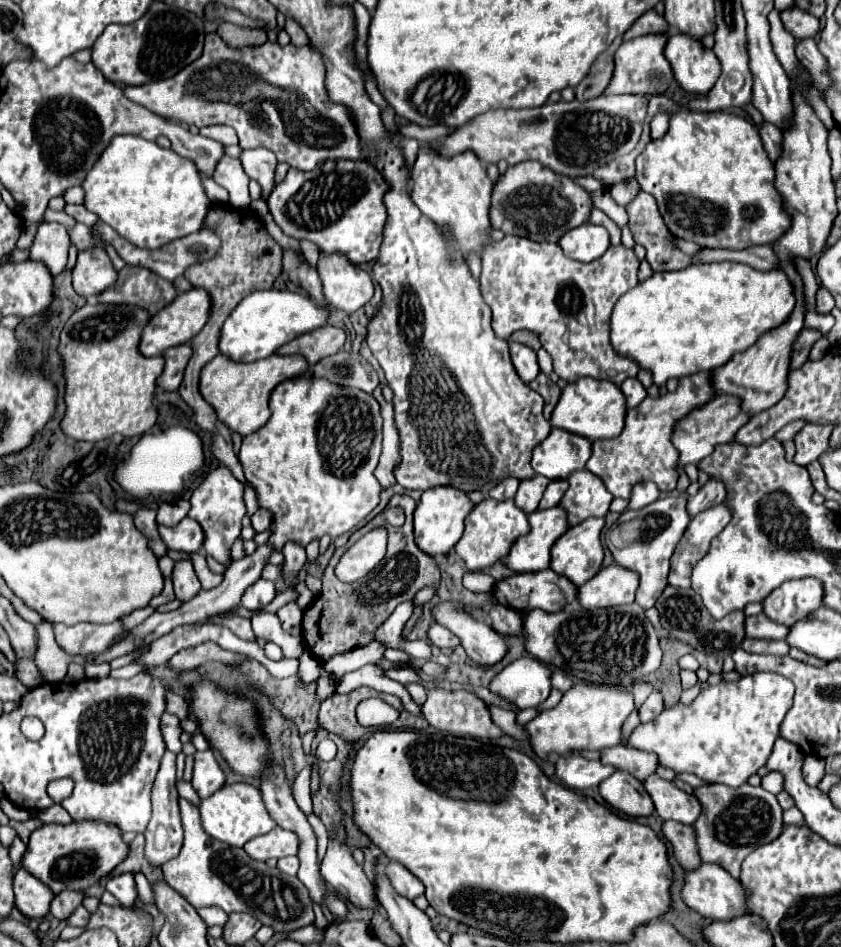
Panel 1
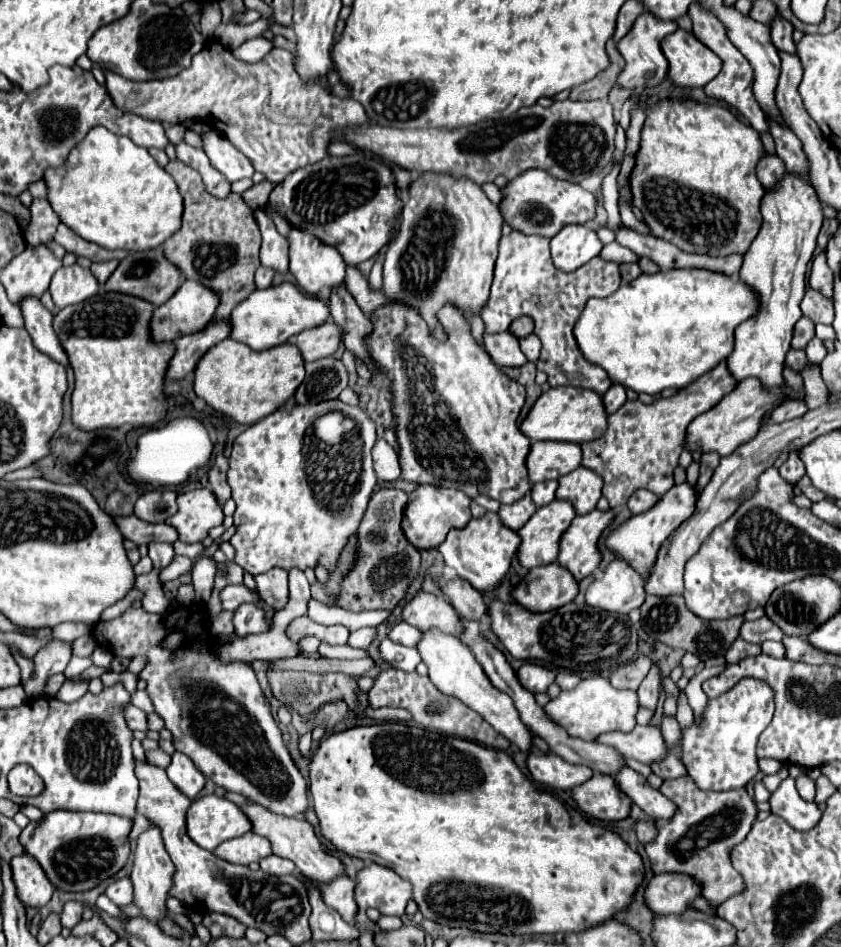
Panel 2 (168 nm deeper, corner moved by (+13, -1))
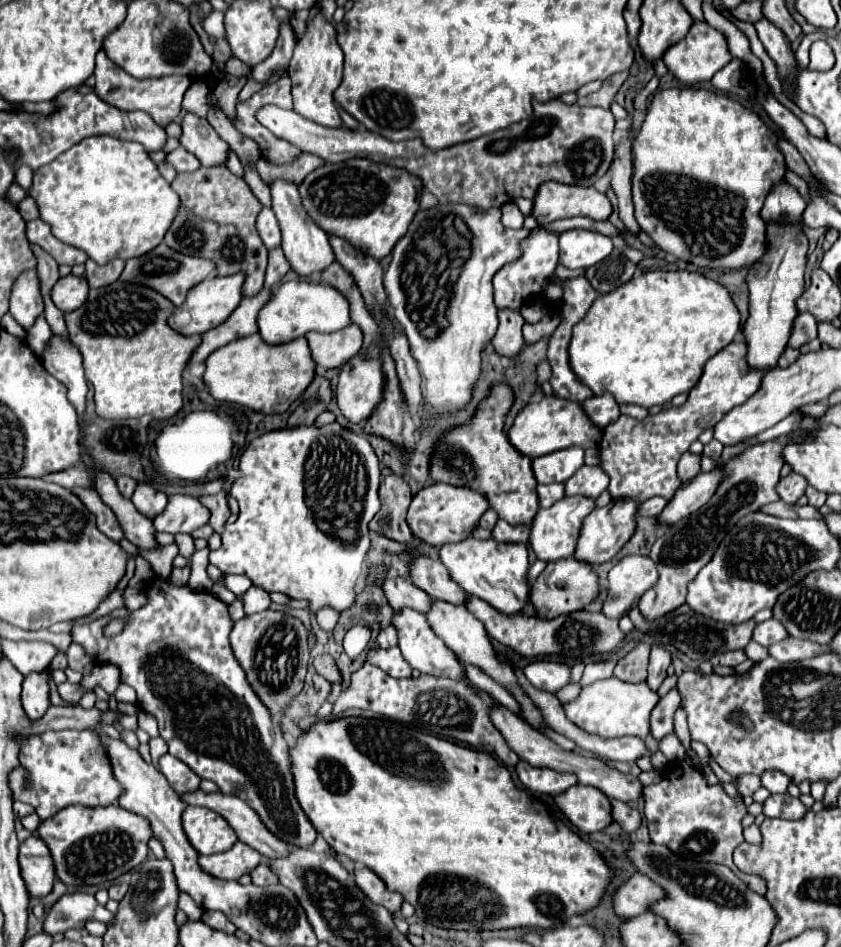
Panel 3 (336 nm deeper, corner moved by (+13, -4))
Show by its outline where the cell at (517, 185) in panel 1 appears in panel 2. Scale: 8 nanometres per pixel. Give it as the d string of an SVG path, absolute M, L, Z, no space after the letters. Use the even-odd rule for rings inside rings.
M528 169L526 173L520 173L514 181L508 181L508 185L502 187L500 191L502 191L500 213L504 223L508 223L514 231L520 231L526 235L540 235L550 239L564 225L588 223L596 215L594 193L582 189L576 183L554 179L542 169Z

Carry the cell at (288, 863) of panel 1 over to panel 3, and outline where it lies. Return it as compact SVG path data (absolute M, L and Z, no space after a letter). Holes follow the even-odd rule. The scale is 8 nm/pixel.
M258 864L252 872L250 872L252 884L256 886L270 886L270 884L278 884L278 876L266 866L266 864Z

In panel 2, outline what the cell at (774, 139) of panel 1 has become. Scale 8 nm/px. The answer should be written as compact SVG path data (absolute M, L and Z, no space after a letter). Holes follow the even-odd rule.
M764 153L756 165L756 175L766 189L770 189L784 175L784 171L786 169L782 165L782 159L778 155L770 155L770 153Z

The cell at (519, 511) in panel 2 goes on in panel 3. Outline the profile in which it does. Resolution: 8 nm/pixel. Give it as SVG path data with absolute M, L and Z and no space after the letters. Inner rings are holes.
M498 520L498 524L492 530L492 538L496 542L512 542L512 544L522 542L522 544L526 544L528 538L530 538L530 530L528 530L528 526L526 528L524 526L516 528L516 526L510 526L504 520Z

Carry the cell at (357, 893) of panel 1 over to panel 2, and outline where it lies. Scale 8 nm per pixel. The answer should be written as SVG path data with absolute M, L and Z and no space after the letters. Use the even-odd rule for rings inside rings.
M256 803L244 805L242 811L252 821L252 831L270 839L274 855L294 861L302 875L306 875L314 881L334 881L334 877L338 877L338 873L346 873L344 863L322 847L320 839L314 833L314 827L306 819L302 819L302 817L278 817L276 813L270 813L268 809L262 809Z

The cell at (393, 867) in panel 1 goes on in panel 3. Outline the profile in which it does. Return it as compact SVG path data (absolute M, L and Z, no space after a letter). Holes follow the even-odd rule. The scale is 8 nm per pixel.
M360 868L354 872L356 876L356 884L358 888L374 902L374 904L380 904L384 908L388 908L390 912L398 912L400 910L400 904L402 904L402 896L398 892L390 892L386 890L386 884L374 876L372 870L368 868Z

